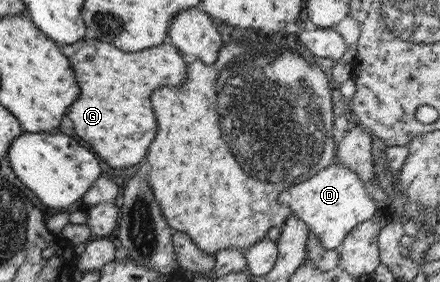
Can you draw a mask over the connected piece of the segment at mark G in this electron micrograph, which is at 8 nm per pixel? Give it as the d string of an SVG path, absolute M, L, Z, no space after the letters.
M88 36L59 49L72 64L80 88L80 96L66 110L74 132L112 168L141 163L156 134L148 96L156 86L179 87L183 83L186 64L179 50L170 42L162 42L142 52L120 52L112 44L90 40Z

